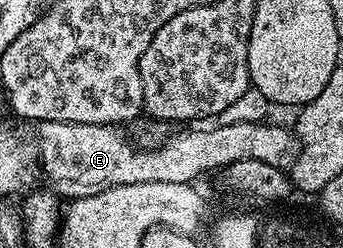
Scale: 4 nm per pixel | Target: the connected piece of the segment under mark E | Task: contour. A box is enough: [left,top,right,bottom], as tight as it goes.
[36,120,294,199]

